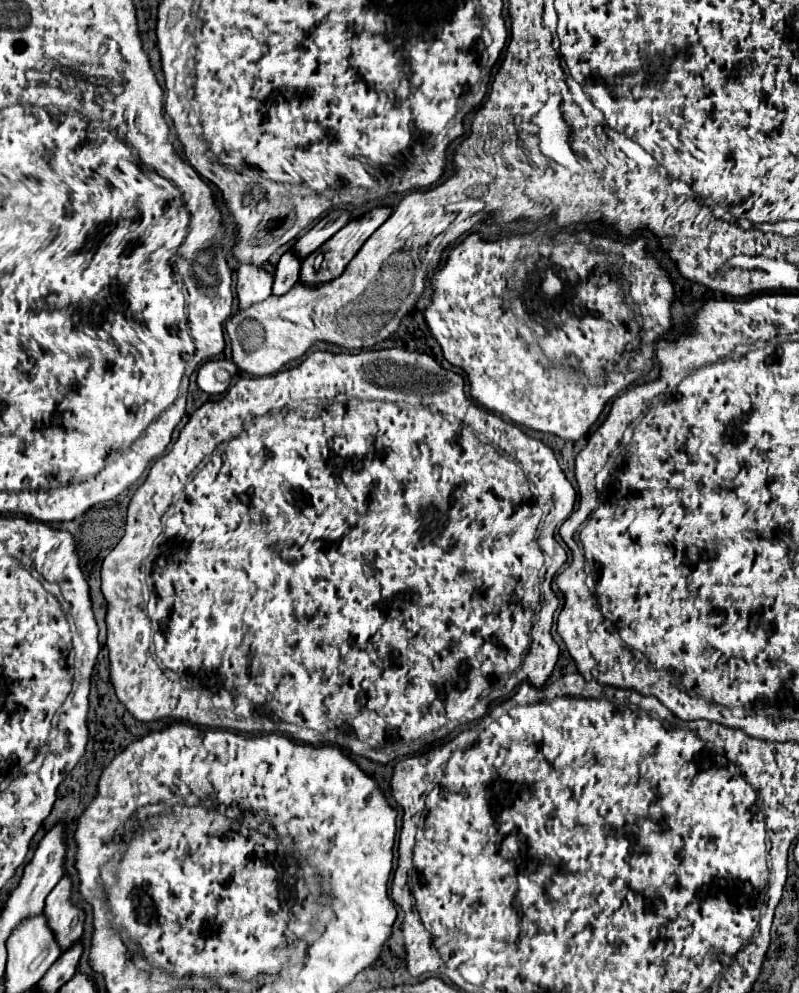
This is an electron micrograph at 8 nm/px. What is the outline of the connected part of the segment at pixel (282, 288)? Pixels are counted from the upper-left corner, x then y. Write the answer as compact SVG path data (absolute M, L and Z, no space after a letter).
M288 250L276 266L276 276L274 276L276 280L274 280L272 292L278 296L286 294L300 280L300 266L302 266L302 260L296 256L296 252Z

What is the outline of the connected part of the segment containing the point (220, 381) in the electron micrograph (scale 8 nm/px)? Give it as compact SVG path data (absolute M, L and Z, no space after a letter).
M210 360L204 362L198 370L198 388L208 394L222 394L232 384L238 374L236 364L232 360Z

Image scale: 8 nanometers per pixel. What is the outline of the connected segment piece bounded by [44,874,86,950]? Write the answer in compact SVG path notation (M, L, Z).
M64 874L56 888L48 894L44 912L62 950L70 948L72 942L76 942L82 936L86 914L72 900L72 880L68 874Z

